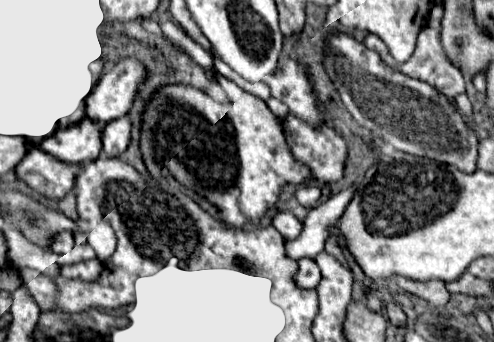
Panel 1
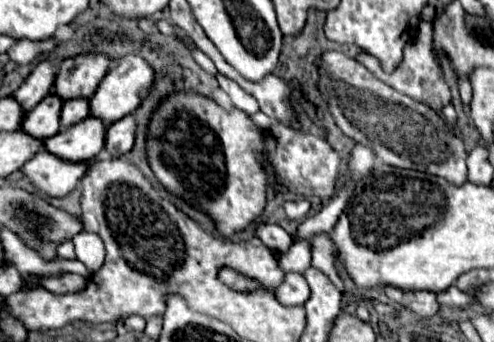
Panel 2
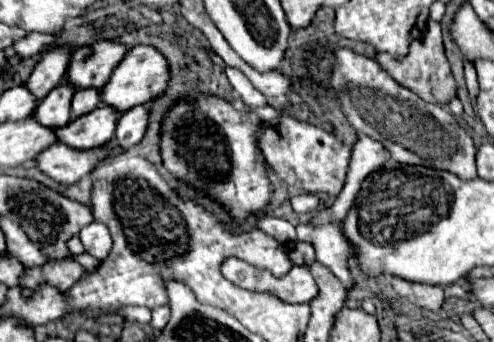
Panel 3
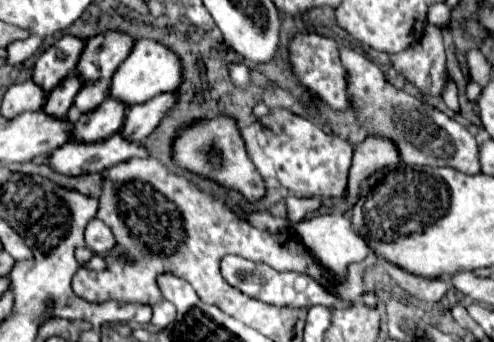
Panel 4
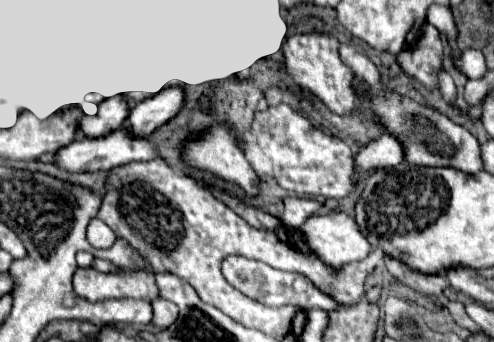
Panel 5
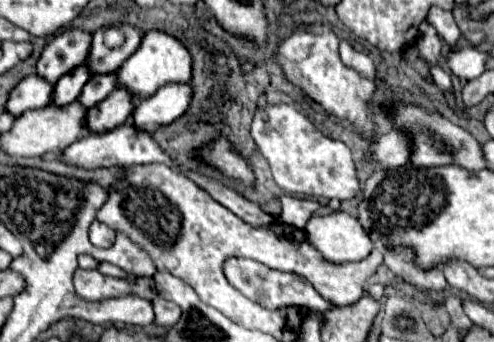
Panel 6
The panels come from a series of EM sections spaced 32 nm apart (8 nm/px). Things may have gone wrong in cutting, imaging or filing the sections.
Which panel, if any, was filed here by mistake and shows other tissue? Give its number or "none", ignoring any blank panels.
none

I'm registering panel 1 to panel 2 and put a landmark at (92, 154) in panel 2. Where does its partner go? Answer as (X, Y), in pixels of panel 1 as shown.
(91, 153)

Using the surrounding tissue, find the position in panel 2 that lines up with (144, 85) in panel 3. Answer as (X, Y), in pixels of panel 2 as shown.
(136, 92)

